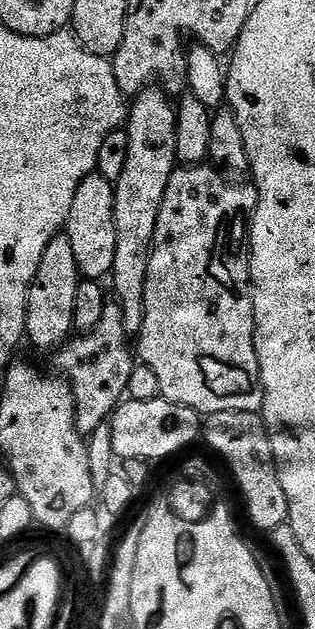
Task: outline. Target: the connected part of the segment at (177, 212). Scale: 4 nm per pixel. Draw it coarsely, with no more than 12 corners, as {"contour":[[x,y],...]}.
{"contour":[[173,171],[138,359],[204,417],[260,413],[255,186]]}

